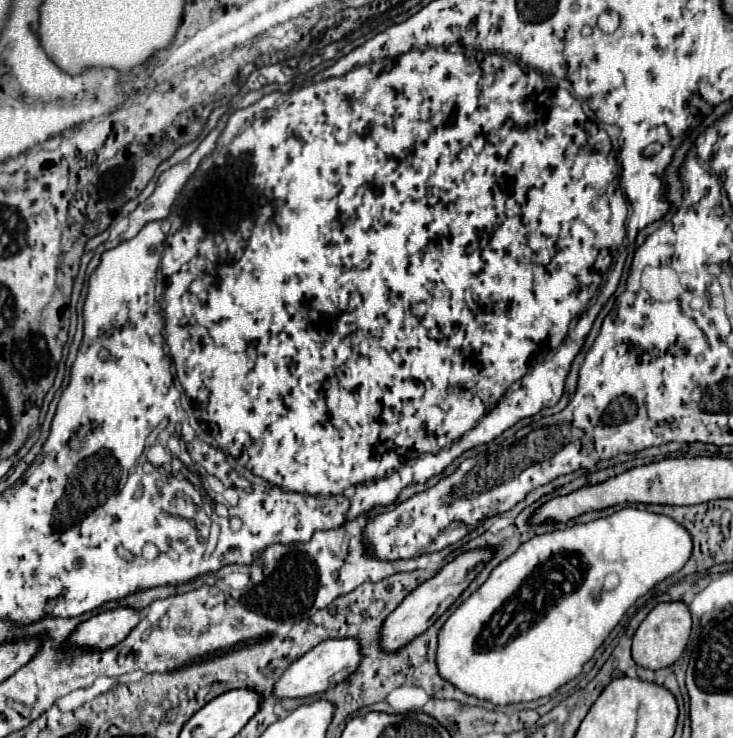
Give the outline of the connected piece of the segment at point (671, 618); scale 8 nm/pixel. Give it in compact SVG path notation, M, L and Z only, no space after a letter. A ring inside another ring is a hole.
M661 603L657 605L645 621L639 625L639 629L633 635L633 661L639 667L657 671L663 667L673 665L685 651L685 645L691 635L691 613L685 603Z

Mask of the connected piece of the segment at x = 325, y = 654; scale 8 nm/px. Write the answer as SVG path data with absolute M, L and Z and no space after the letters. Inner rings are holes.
M353 639L323 641L321 645L317 645L315 649L311 649L297 661L293 661L283 671L283 675L277 679L277 683L273 687L273 695L277 699L305 699L305 697L323 693L329 687L335 687L337 683L345 681L353 673L353 669L357 669L357 661L361 661L357 641L353 641Z

